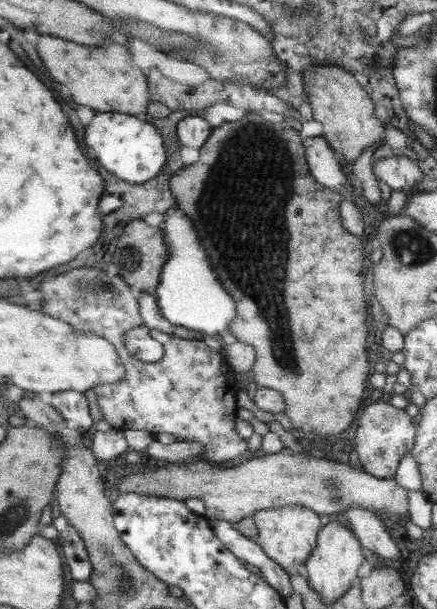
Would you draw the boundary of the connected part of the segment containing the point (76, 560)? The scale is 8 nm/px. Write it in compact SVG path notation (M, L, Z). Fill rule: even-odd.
M58 516L51 523L59 531L60 545L64 550L64 560L74 581L86 581L92 573L92 562L84 548L84 540L75 527L68 524L66 516Z

